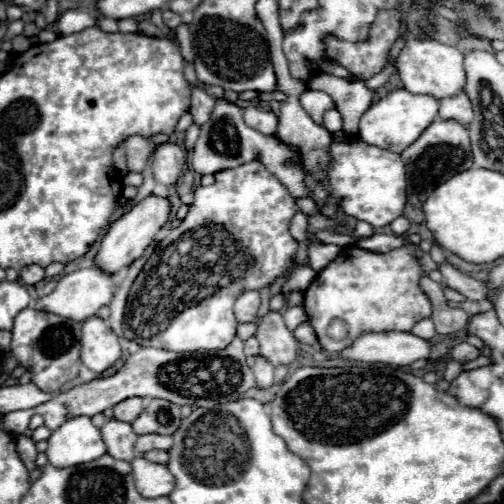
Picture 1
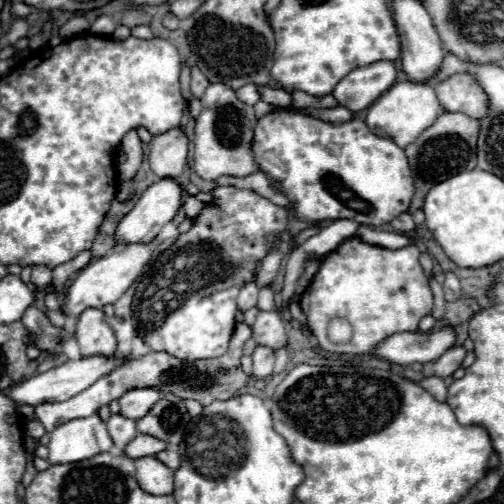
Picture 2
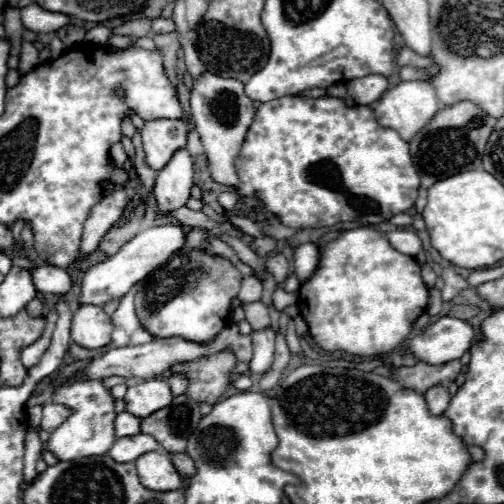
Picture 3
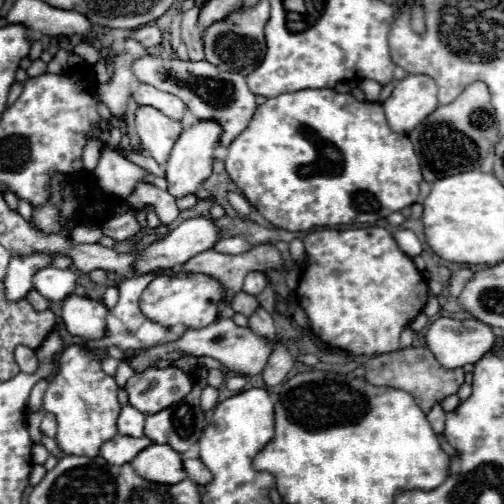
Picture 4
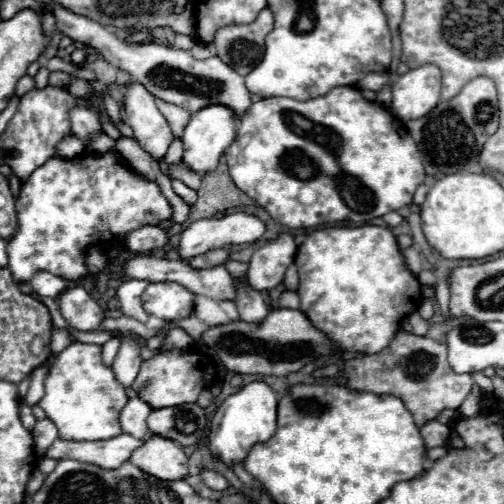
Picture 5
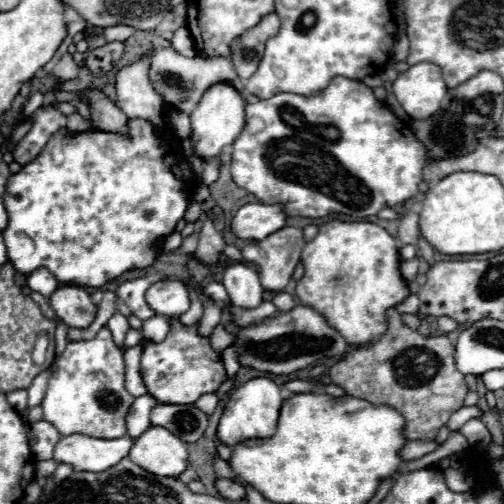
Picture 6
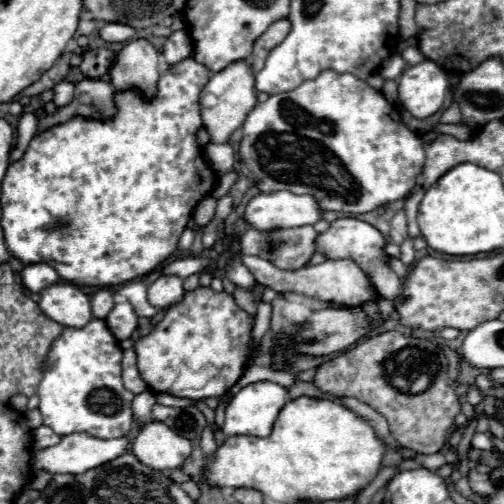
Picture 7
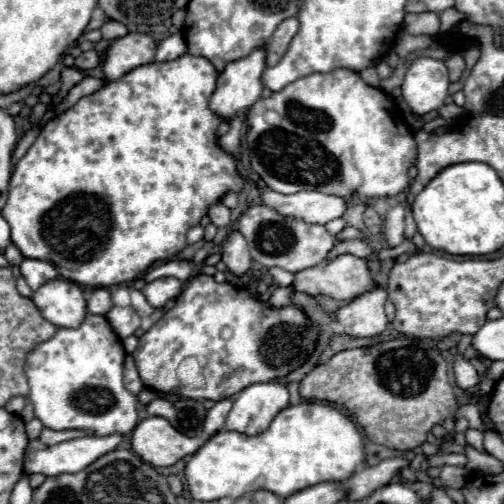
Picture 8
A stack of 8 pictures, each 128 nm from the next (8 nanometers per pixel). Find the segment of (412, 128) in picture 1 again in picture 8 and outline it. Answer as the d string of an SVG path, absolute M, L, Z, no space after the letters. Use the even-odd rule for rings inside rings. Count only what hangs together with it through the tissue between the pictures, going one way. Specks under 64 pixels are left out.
M418 56L408 66L402 82L402 96L416 114L438 110L448 96L448 68L442 60Z

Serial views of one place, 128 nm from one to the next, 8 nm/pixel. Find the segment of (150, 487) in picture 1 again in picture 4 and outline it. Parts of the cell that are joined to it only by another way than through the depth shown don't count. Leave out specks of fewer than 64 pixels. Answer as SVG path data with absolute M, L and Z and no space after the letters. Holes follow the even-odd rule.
M150 444L130 464L140 476L158 484L178 484L188 476L182 456L168 444Z

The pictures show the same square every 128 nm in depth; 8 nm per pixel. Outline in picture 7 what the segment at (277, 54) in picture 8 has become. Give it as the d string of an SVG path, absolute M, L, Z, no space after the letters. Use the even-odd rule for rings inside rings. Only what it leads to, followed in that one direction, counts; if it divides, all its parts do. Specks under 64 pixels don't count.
M278 20L274 22L254 44L254 54L252 54L252 68L254 72L260 72L264 68L264 62L268 58L268 52L276 48L290 32L290 20Z

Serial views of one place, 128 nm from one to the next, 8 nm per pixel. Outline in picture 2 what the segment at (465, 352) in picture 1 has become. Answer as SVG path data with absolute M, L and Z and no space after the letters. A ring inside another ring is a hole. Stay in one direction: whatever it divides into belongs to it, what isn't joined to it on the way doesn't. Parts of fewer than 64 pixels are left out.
M462 346L450 348L450 350L448 350L448 352L446 352L446 354L440 358L440 360L424 364L424 368L422 368L422 374L424 374L424 376L448 378L448 376L452 376L452 374L458 370L458 366L462 364L464 356L466 356L466 350L464 350Z

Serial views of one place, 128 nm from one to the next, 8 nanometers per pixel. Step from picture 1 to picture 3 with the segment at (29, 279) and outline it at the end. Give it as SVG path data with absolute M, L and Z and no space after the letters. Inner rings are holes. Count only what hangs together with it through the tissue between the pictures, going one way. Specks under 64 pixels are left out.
M40 266L32 272L34 286L42 294L54 294L58 298L66 296L72 288L72 278L64 268L58 266Z

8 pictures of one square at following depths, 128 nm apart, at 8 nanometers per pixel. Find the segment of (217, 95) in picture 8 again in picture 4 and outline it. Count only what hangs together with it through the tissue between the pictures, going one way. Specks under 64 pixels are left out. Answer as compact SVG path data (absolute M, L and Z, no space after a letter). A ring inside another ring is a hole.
M198 120L190 128L186 128L180 138L176 140L170 160L166 164L166 180L168 180L168 192L172 196L184 196L184 194L194 194L198 186L212 174L214 166L214 152L220 144L222 136L222 126L216 120Z

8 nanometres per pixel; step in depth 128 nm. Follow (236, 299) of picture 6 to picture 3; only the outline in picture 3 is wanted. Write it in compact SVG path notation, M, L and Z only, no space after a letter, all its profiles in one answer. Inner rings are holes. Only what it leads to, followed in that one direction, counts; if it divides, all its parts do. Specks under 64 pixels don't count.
M266 326L258 332L252 332L252 342L254 342L254 356L250 360L250 372L256 374L264 374L274 360L274 340L276 340L276 332Z

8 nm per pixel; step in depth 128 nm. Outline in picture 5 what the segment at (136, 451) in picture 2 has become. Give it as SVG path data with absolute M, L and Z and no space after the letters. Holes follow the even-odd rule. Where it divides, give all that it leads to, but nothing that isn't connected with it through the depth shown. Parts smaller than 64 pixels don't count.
M120 434L116 438L108 438L100 442L76 442L76 440L58 438L52 444L52 448L46 452L46 456L54 460L72 458L78 462L86 462L86 464L94 464L98 468L110 470L126 462L140 444L144 442L128 434Z

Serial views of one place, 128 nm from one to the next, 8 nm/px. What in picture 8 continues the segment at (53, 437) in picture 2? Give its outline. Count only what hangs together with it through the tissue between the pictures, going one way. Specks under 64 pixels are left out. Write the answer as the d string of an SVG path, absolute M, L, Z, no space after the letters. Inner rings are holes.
M86 314L84 322L78 328L60 328L50 340L38 344L26 356L24 374L30 386L30 394L26 396L26 400L32 404L34 416L52 430L86 430L96 436L108 436L112 432L132 432L132 428L138 424L138 414L136 396L130 394L122 382L124 358L124 346L104 316Z

